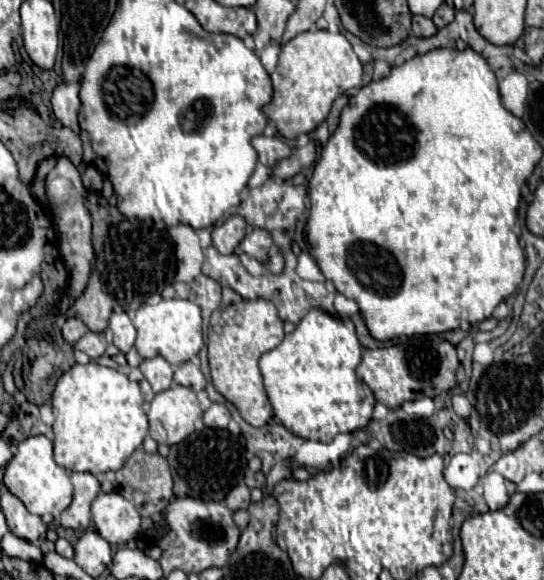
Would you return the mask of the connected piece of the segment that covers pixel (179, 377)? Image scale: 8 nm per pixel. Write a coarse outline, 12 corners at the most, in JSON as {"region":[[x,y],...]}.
{"region":[[192,361],[176,367],[174,381],[196,391],[206,387],[202,371]]}

